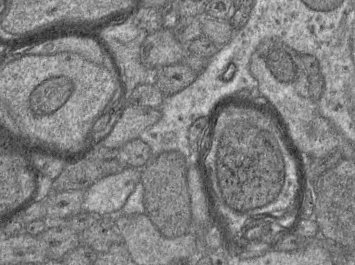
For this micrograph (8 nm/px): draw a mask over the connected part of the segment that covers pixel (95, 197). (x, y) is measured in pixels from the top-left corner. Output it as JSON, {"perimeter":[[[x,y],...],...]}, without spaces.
{"perimeter":[[[127,167],[119,173],[102,177],[85,190],[82,211],[90,212],[98,217],[114,217],[118,215],[127,198],[140,182],[140,177],[141,169],[132,167]]]}

